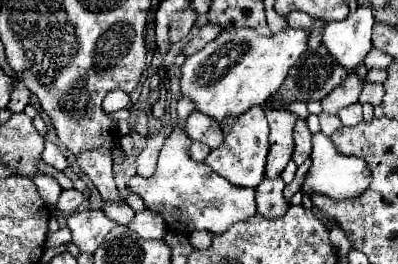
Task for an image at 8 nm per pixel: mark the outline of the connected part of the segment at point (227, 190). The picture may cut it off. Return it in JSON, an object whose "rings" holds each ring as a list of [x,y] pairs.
{"rings":[[[180,98],[176,112],[178,122],[170,136],[166,136],[164,146],[158,154],[158,166],[154,176],[142,178],[132,176],[130,178],[130,190],[138,194],[146,208],[160,214],[164,222],[170,228],[180,230],[208,230],[212,234],[220,234],[232,224],[240,220],[248,220],[256,214],[256,200],[252,188],[236,188],[228,184],[228,180],[220,178],[216,172],[212,172],[206,164],[196,162],[188,156],[188,136],[182,130],[182,122],[186,116],[194,110],[194,104],[188,98]]]}

